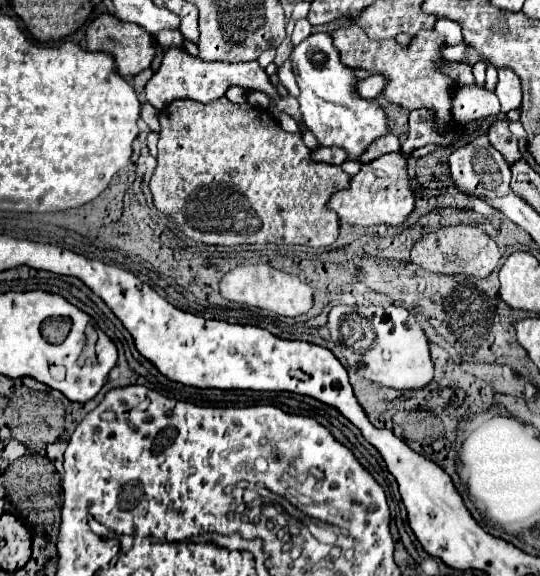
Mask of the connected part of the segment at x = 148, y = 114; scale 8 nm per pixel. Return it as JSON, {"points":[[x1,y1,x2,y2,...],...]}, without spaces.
{"points":[[150,104,142,105,141,118,147,123,150,130,153,132,160,132,158,114,159,112]]}

